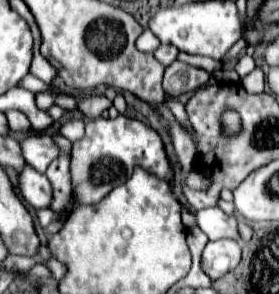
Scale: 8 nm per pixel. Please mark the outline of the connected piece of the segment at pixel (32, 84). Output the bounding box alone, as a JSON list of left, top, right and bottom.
[17,74,49,92]

